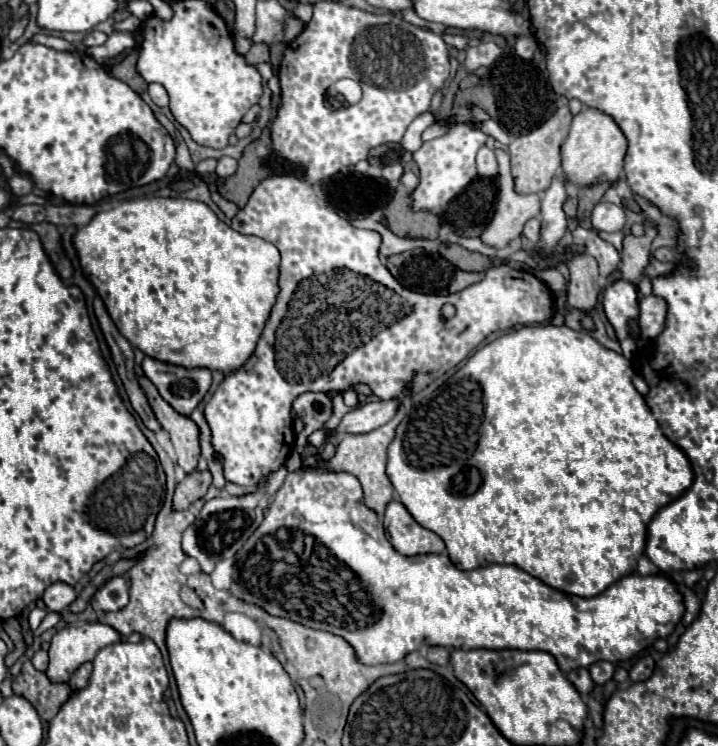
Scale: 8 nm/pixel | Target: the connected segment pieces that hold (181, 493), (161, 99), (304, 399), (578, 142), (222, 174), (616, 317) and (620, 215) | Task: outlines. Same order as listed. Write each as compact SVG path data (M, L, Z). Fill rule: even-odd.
M192 471L186 475L186 479L182 483L176 485L176 491L174 491L174 499L172 499L172 505L174 507L180 507L182 511L190 507L190 503L194 503L196 499L204 497L208 487L212 485L212 475L208 471Z
M150 83L150 85L148 85L148 93L150 93L150 99L152 99L158 107L166 107L166 105L168 105L168 93L166 93L166 89L164 89L160 83Z
M302 393L294 405L294 413L304 421L304 435L310 435L316 429L322 429L324 423L332 417L332 397L326 393Z
M584 107L574 119L566 141L560 147L562 153L562 173L566 181L574 187L594 187L596 183L616 181L622 175L622 163L626 155L626 137L612 121L612 117L600 113L598 109Z
M220 157L218 167L216 167L216 175L220 179L226 179L226 177L230 177L230 175L236 173L236 167L238 167L236 159L232 159L232 157Z
M624 279L614 281L604 291L602 299L608 321L616 331L616 339L624 341L628 335L628 321L638 317L638 293L636 287Z
M598 203L592 211L592 225L598 231L620 231L626 225L626 215L614 203Z

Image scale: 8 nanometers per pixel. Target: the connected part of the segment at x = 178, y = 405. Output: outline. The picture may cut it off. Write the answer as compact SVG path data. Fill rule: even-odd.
M144 357L142 371L156 385L162 399L180 415L190 415L212 383L212 373L208 369L186 369L152 357Z

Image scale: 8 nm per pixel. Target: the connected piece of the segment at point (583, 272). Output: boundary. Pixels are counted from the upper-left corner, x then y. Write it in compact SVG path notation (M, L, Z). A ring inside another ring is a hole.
M576 255L568 261L570 281L568 281L568 305L580 311L590 311L596 305L600 291L598 285L598 265L590 255Z

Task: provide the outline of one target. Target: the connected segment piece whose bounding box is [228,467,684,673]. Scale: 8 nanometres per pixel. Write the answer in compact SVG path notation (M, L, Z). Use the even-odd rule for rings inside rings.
M306 467L306 469L300 469L296 473L288 473L284 485L280 487L280 491L274 495L274 501L270 503L268 515L264 517L260 527L252 533L252 537L248 537L242 551L236 555L236 571L232 575L232 585L228 591L236 599L252 603L274 617L288 617L290 621L308 625L312 629L320 629L320 631L328 631L328 633L336 633L336 635L344 637L344 641L348 641L352 645L356 659L364 665L396 663L396 661L404 659L408 653L418 651L420 647L440 645L440 647L452 647L452 649L480 649L480 647L482 649L522 649L522 651L538 649L538 651L546 651L546 653L554 655L558 661L558 667L564 673L570 673L572 669L578 669L578 667L590 667L596 661L610 661L610 663L630 661L632 657L642 653L646 647L650 647L656 639L668 637L684 613L682 597L666 577L654 577L654 575L642 577L638 573L632 573L632 575L618 579L604 593L600 593L596 597L580 599L574 595L572 597L564 595L564 593L544 585L542 581L534 579L532 575L528 575L526 571L522 571L514 565L486 565L486 567L478 567L474 571L458 571L446 553L402 557L400 553L396 553L396 549L386 539L384 527L380 525L376 511L368 509L364 505L364 491L362 491L360 481L356 481L356 477L352 477L352 473L328 473L328 467L322 467L322 469L320 467L318 469Z

